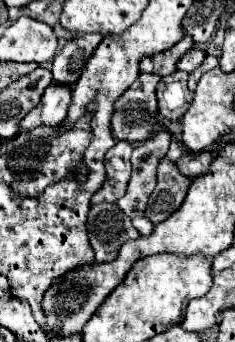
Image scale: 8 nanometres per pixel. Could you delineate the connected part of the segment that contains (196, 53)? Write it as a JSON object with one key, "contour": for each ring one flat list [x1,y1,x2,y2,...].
{"contour":[[191,48,177,64,179,70,185,70,185,72,193,72,201,62,205,60,205,52,199,50,199,48]]}

